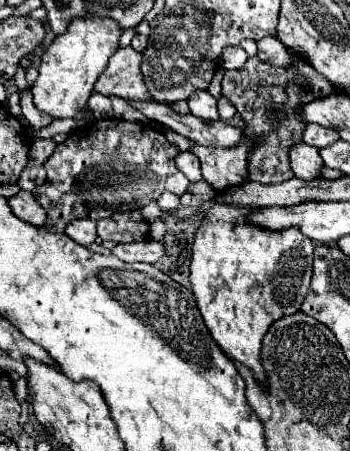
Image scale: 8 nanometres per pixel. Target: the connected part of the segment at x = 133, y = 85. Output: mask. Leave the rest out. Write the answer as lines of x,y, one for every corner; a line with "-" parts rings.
132,47
118,49
112,55
112,61
108,61
94,89
100,91
102,95
118,95
126,101
132,101
132,99
152,101
140,73
140,61
142,61
142,55

